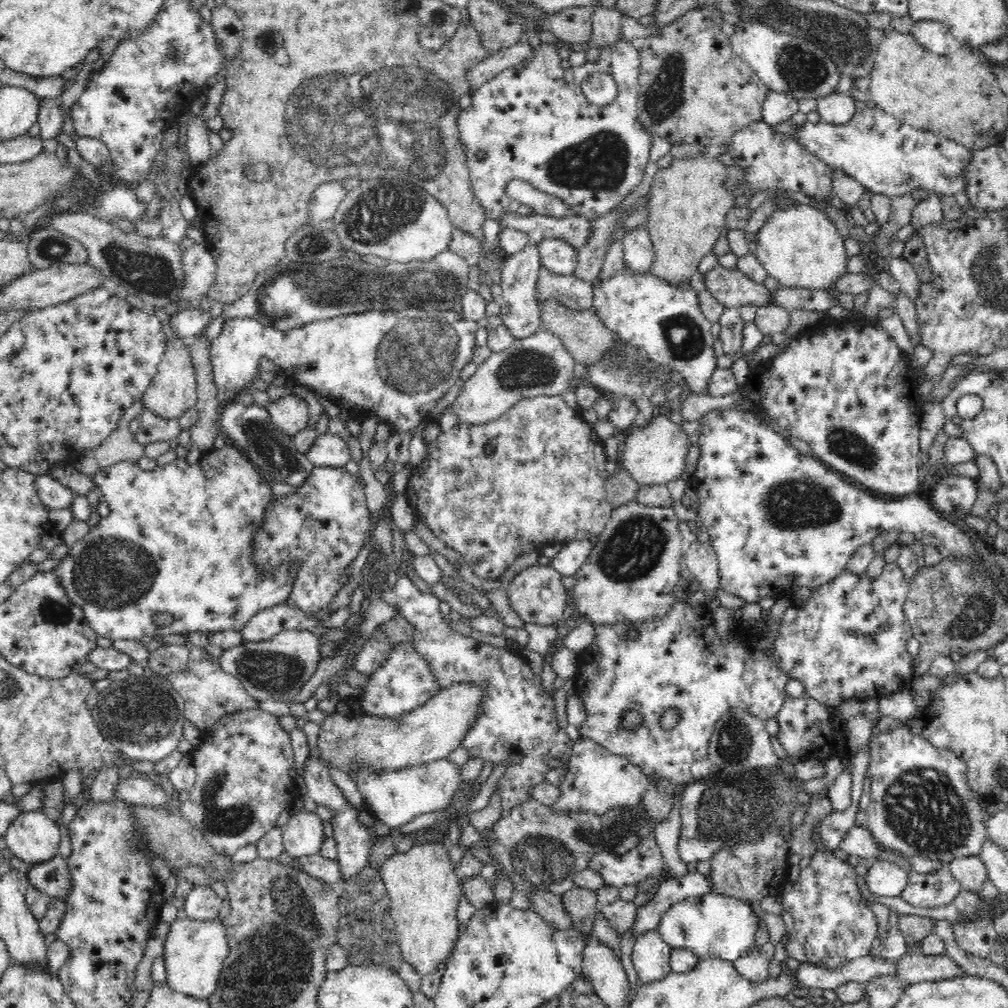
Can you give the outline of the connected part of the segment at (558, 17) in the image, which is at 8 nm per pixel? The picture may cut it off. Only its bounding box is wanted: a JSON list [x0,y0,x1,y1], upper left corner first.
[534,7,594,44]

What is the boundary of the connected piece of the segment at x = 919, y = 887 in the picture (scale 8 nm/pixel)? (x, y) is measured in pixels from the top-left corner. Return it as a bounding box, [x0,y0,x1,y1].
[901,864,961,908]

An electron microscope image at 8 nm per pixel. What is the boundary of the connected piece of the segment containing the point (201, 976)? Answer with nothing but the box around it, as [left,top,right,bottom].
[164,913,228,999]

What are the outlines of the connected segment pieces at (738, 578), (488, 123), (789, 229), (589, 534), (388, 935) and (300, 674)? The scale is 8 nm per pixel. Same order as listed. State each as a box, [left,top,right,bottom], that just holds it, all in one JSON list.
[[689,409,985,603],[456,40,652,220],[752,204,848,290],[404,395,612,581],[337,864,405,972],[217,630,322,702]]

